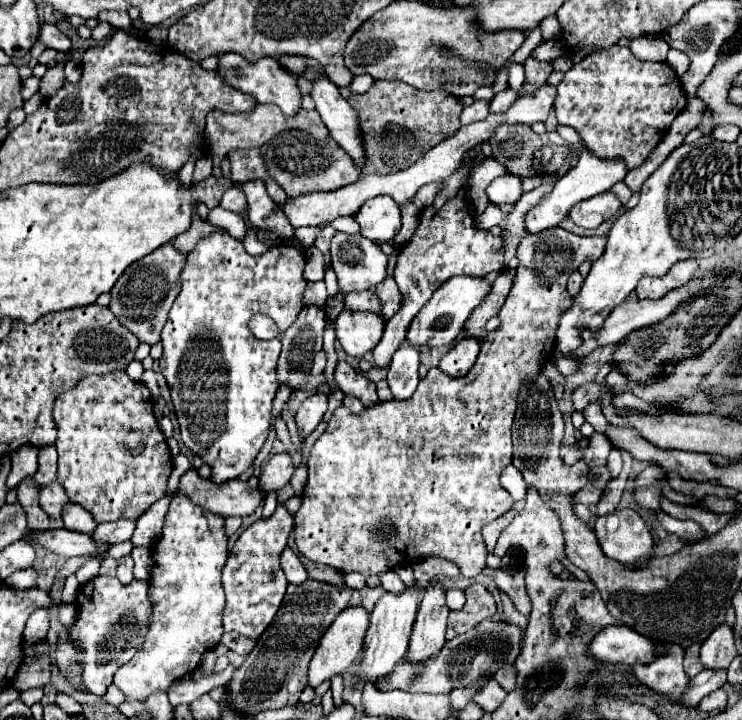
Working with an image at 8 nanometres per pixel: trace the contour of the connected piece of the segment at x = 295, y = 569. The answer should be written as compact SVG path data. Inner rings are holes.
M286 548L282 552L282 570L286 572L286 578L288 578L290 584L302 584L308 578L300 558L290 548Z

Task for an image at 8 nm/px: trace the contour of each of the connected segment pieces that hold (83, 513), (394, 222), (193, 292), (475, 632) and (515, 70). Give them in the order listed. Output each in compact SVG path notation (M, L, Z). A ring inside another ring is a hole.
M68 504L68 508L64 508L62 520L64 520L64 528L74 530L74 532L82 532L82 534L94 532L94 528L96 528L96 520L80 504Z
M376 196L368 200L352 218L358 222L362 236L374 242L390 242L400 230L402 212L398 202L390 196Z
M216 230L204 236L186 256L186 264L180 274L180 294L174 300L162 330L164 354L160 358L160 370L170 386L182 442L208 466L212 466L212 480L218 484L238 478L258 456L268 438L272 400L278 388L274 372L280 354L280 336L274 340L258 340L248 330L248 322L252 316L262 314L276 322L280 334L286 332L304 308L302 298L308 286L304 268L306 254L298 246L278 244L270 246L260 256L252 256L244 250L242 242L232 238L226 230Z
M484 620L476 628L472 628L466 634L456 636L454 640L446 642L440 654L424 660L424 662L412 662L412 660L400 660L394 670L388 676L376 678L376 688L380 692L390 690L404 690L410 694L448 694L452 688L470 684L472 678L476 678L476 672L480 668L492 668L492 674L504 664L514 662L520 654L520 630L518 626L506 624L504 620ZM416 668L422 668L420 674L416 674Z
M510 62L510 66L508 66L508 84L510 84L510 88L520 92L520 88L524 84L524 68L522 68L522 64Z

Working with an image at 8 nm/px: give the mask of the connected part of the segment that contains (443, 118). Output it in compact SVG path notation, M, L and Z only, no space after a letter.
M376 80L366 94L352 94L348 102L358 114L362 146L366 146L366 166L360 168L360 176L384 176L410 168L428 148L450 138L460 128L458 116L462 106L446 90L428 92L398 80Z

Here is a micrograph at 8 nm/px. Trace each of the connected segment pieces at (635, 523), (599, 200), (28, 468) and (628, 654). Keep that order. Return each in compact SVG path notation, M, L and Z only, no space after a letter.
M616 510L600 516L594 526L602 552L620 564L642 564L652 558L654 534L636 510Z
M608 190L602 194L596 194L588 200L578 202L572 210L570 210L570 218L576 226L582 228L598 228L602 222L614 218L622 208L620 198Z
M20 446L10 454L12 458L12 476L8 478L8 490L20 484L22 478L34 474L38 470L38 450L34 446Z
M606 626L602 628L590 642L588 642L588 656L594 658L594 660L600 660L600 662L624 662L624 664L634 664L636 660L646 660L648 658L648 652L652 650L654 642L640 636L638 632L634 632L632 628L628 626Z

